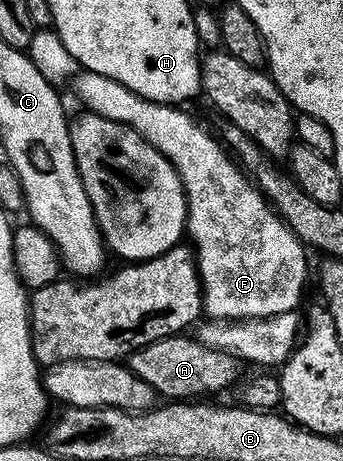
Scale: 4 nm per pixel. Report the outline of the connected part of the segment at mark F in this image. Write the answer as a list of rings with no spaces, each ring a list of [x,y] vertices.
[[[80,71],[75,74],[75,81],[76,97],[84,104],[81,106],[87,112],[129,125],[176,168],[176,174],[184,185],[184,198],[188,204],[186,237],[194,246],[196,269],[200,272],[200,291],[204,294],[203,312],[209,318],[225,322],[293,312],[304,293],[304,280],[308,277],[305,246],[292,234],[290,227],[284,224],[284,220],[257,189],[252,178],[236,164],[229,150],[217,138],[217,142],[212,138],[210,130],[203,129],[190,114],[183,113],[180,110],[183,108],[175,104],[163,105],[160,101],[146,99],[130,91],[130,87],[122,87],[118,79],[110,79],[106,75]]]

